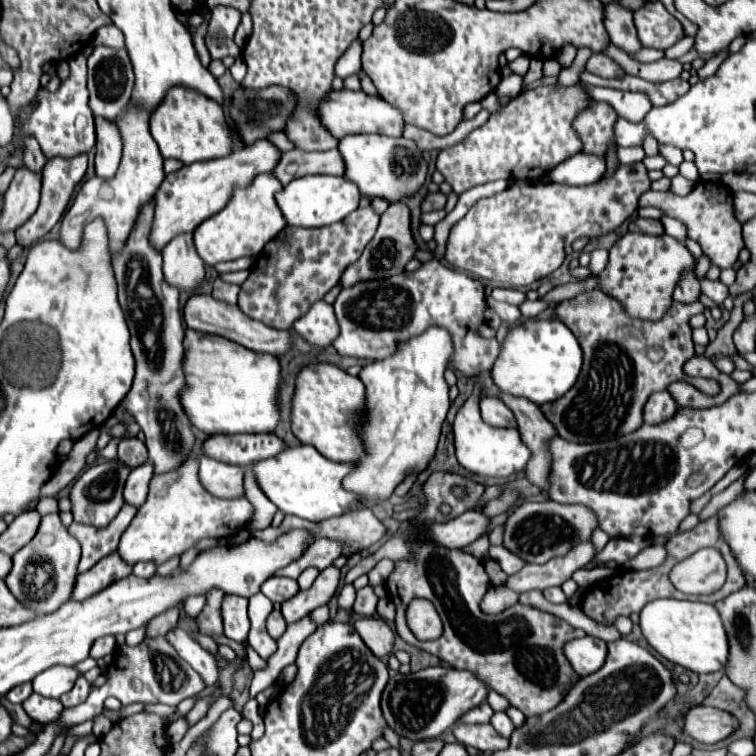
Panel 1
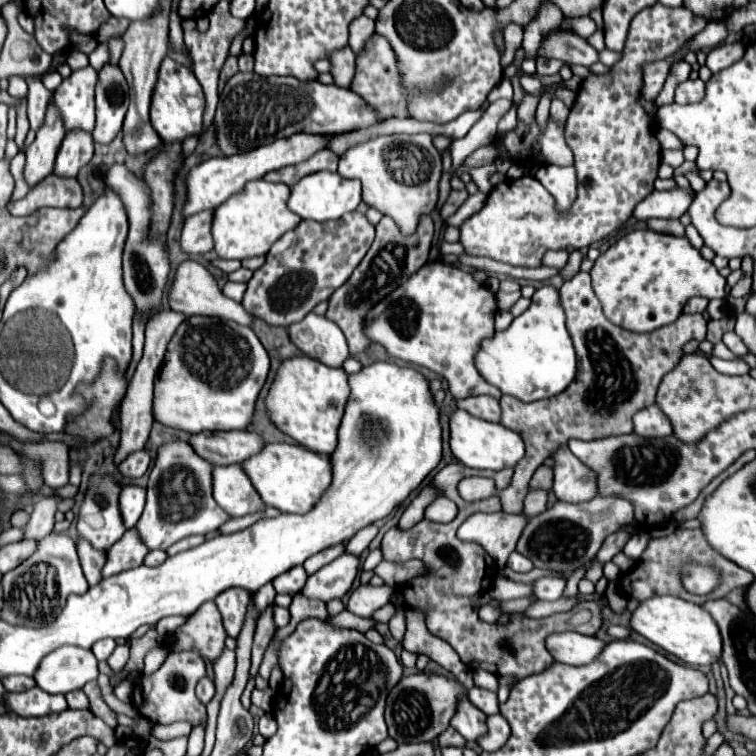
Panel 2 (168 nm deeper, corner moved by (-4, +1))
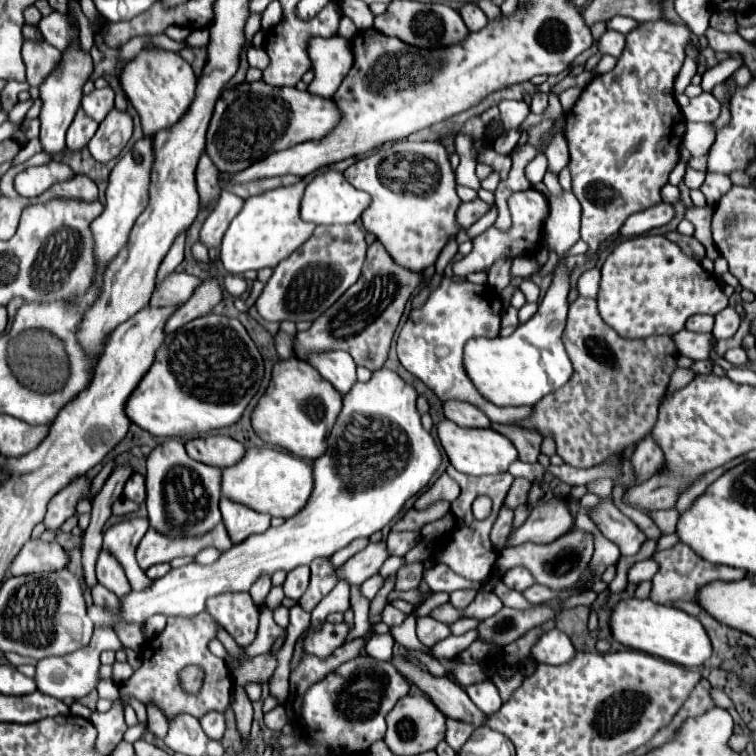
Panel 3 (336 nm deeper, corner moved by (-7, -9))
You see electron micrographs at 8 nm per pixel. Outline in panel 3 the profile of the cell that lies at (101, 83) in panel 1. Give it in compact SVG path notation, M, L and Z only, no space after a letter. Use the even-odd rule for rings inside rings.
M113 109L107 115L107 119L101 121L97 133L89 141L89 145L87 145L89 153L99 163L107 163L107 161L115 159L123 151L127 141L131 139L131 131L133 131L133 121L131 121L129 113L127 111L121 113L121 111Z

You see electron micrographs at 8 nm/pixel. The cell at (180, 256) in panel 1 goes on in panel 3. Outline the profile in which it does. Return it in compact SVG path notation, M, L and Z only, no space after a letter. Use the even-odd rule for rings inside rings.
M229 191L221 193L221 199L217 201L211 215L207 217L207 221L201 227L201 243L207 249L217 249L221 245L221 239L223 239L229 223L241 211L243 203L245 201L241 197L237 197L237 195L229 193Z

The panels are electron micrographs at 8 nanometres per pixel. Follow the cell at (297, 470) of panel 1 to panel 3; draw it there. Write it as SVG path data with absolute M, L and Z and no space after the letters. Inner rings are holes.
M247 449L243 459L231 467L221 469L221 493L223 497L243 503L245 507L251 507L259 513L269 513L271 517L283 517L297 513L309 499L309 493L313 489L313 471L311 465L301 461L299 457L271 449Z

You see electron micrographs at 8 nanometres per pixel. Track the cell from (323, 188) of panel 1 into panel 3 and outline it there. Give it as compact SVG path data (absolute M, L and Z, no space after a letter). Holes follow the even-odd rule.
M325 171L313 177L307 183L303 201L301 201L301 219L317 225L335 225L335 223L355 223L361 213L369 207L371 195L355 189L339 171Z

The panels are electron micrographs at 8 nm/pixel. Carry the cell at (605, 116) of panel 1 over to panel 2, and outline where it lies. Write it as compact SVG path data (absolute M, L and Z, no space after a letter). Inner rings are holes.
M656 3L642 9L630 23L630 33L626 39L626 49L622 51L622 59L612 67L610 73L584 79L578 89L576 103L570 109L564 135L574 155L578 179L576 201L566 211L558 211L552 195L530 173L522 175L520 179L506 179L488 193L482 209L460 225L460 243L464 251L468 255L490 257L514 267L542 267L542 257L546 251L558 251L564 247L582 249L622 227L632 217L634 207L654 191L654 179L660 165L660 145L654 137L656 125L636 101L642 87L640 67L646 61L658 61L676 53L690 37L700 33L704 27L706 21L702 21L702 17L694 17L688 9L682 7L672 9Z

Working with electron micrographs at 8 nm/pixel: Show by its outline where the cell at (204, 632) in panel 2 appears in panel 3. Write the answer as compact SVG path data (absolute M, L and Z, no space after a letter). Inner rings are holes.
M203 611L201 615L189 617L189 619L171 617L171 619L167 619L167 625L159 635L145 639L145 643L141 647L141 667L127 681L123 681L119 685L119 699L113 701L113 707L107 713L95 711L89 719L99 733L97 735L99 753L109 755L115 749L115 745L123 739L123 733L127 731L127 725L123 719L123 709L129 705L129 697L141 701L143 705L157 705L167 719L173 719L177 715L193 715L193 717L201 719L209 711L219 711L219 713L227 711L229 701L231 701L233 679L231 679L231 673L229 673L225 661L215 657L207 649L207 643L211 639L215 639L215 633L217 633L217 623L211 619L211 615L207 611ZM189 665L201 667L205 673L203 685L197 693L187 693L179 681L179 671L183 671Z

